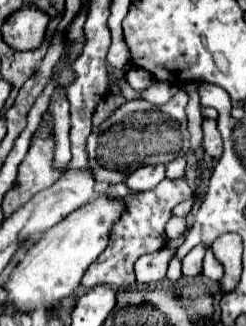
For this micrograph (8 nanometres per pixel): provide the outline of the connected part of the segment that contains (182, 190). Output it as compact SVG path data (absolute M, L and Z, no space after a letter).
M186 178L169 181L163 179L155 189L135 193L135 195L125 195L123 203L123 215L119 221L113 225L111 235L109 235L109 245L107 249L91 263L91 267L85 271L81 279L81 287L93 289L97 285L107 285L111 289L121 289L121 287L135 287L135 273L133 273L133 263L145 255L159 251L167 245L167 235L165 235L165 225L171 219L173 207L179 203L193 199L194 190L188 185Z

